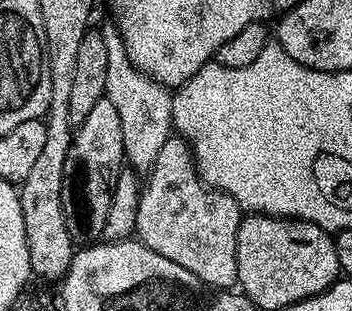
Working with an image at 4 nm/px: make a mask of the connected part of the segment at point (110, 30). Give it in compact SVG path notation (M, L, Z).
M109 24L109 27L102 29L102 36L105 40L105 50L108 55L108 72L105 79L105 94L113 108L116 109L120 117L123 155L130 169L139 174L150 173L153 164L157 160L157 155L161 152L161 148L172 137L172 93L168 87L160 85L158 81L149 77L147 74L141 73L136 66L129 60L128 53L125 52L124 42L118 29Z

